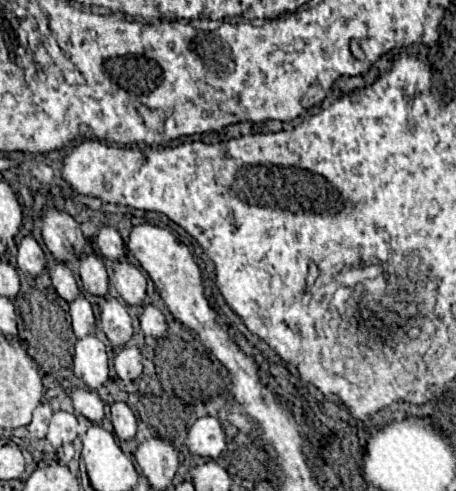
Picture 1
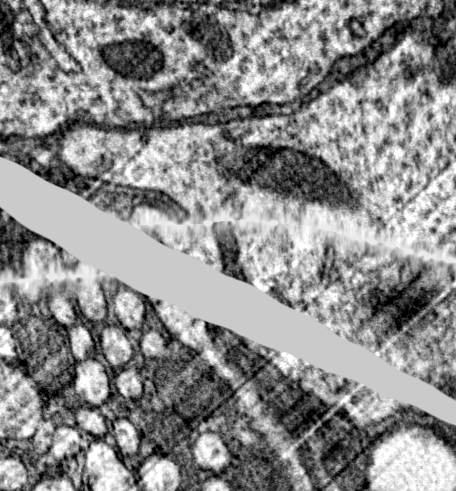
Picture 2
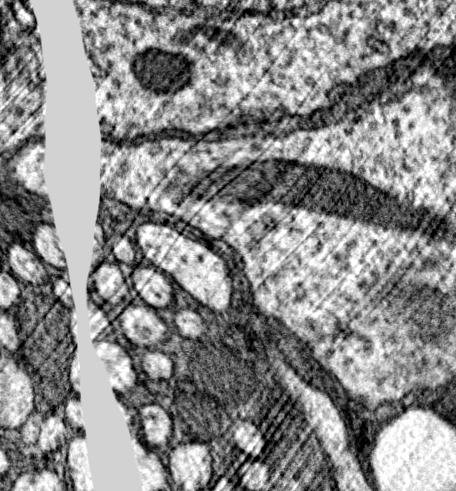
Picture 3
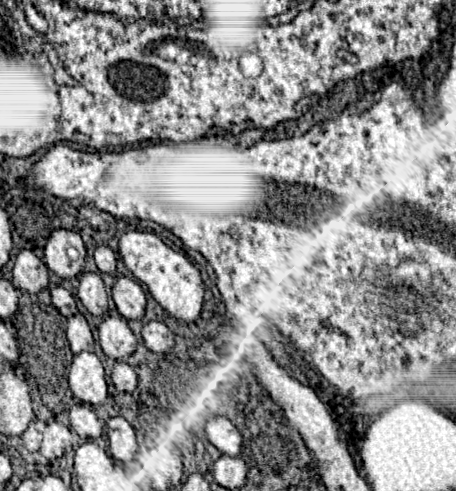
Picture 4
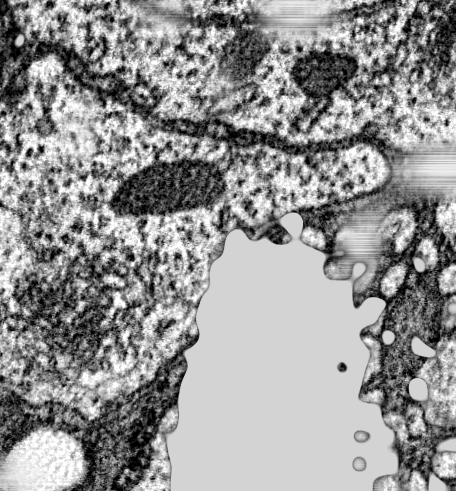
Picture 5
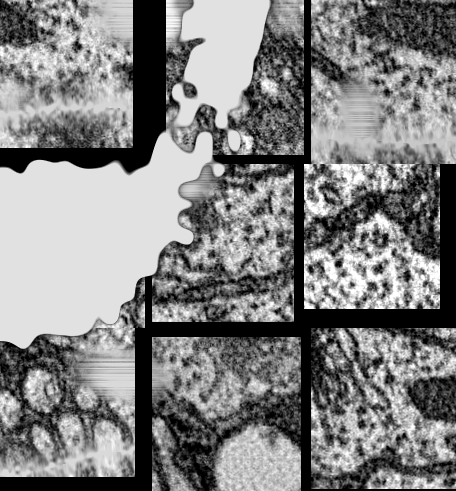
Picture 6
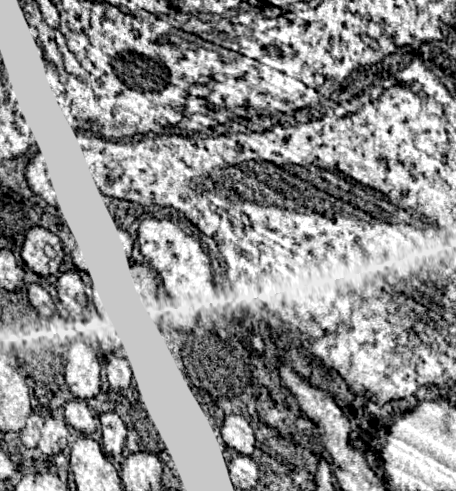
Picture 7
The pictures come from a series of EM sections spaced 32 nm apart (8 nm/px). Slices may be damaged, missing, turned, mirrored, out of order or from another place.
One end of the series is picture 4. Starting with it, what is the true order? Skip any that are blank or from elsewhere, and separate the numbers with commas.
4, 3, 7, 6, 2, 1, 5

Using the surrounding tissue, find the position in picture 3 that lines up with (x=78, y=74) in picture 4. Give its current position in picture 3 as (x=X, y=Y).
(x=105, y=63)

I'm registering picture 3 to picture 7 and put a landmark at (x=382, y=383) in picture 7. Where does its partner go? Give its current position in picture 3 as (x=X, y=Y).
(x=375, y=389)

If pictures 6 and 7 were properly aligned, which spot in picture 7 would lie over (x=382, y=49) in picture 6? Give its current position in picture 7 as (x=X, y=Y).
(x=239, y=207)

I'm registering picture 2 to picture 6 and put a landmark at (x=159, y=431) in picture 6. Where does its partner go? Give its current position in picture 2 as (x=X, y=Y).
(x=310, y=435)

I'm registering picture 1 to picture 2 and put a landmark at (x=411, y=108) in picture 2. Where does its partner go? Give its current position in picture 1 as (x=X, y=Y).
(x=412, y=125)

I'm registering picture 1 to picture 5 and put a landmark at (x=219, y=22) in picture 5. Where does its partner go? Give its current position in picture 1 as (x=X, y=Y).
(x=236, y=22)

